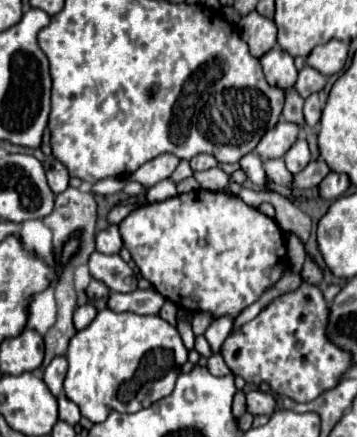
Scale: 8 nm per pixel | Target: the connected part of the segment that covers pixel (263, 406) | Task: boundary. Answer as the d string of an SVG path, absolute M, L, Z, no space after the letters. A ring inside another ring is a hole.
M250 391L246 393L246 405L252 415L272 415L276 411L276 399L272 393Z

